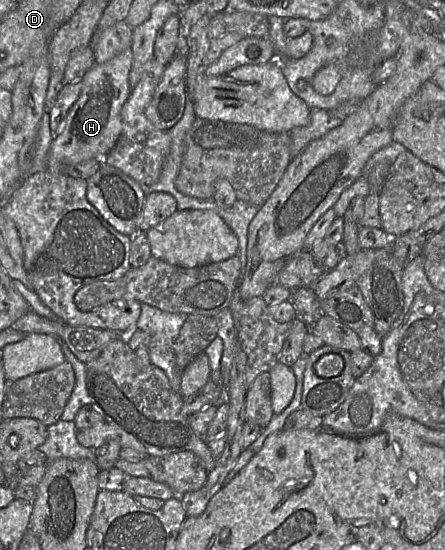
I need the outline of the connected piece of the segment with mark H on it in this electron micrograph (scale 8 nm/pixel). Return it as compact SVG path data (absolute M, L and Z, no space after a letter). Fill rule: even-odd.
M132 48L113 59L95 63L81 78L79 98L69 110L60 133L54 136L47 157L46 169L63 173L73 164L88 159L103 162L103 157L116 144L121 130L121 109L131 94L129 73L133 62Z

